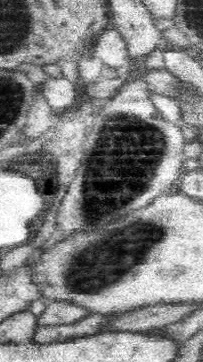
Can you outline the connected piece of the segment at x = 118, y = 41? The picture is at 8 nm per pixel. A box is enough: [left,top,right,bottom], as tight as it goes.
[94,29,130,69]

